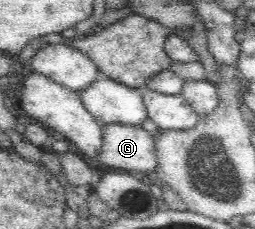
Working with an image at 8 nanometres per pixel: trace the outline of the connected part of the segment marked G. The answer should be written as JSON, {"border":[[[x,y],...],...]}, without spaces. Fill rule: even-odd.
{"border":[[[112,123],[102,125],[102,132],[104,132],[104,145],[102,145],[102,149],[96,157],[95,161],[98,161],[98,163],[104,163],[104,165],[110,165],[110,167],[116,167],[116,169],[124,169],[124,171],[142,178],[148,171],[154,171],[158,167],[154,137],[144,128]]]}

